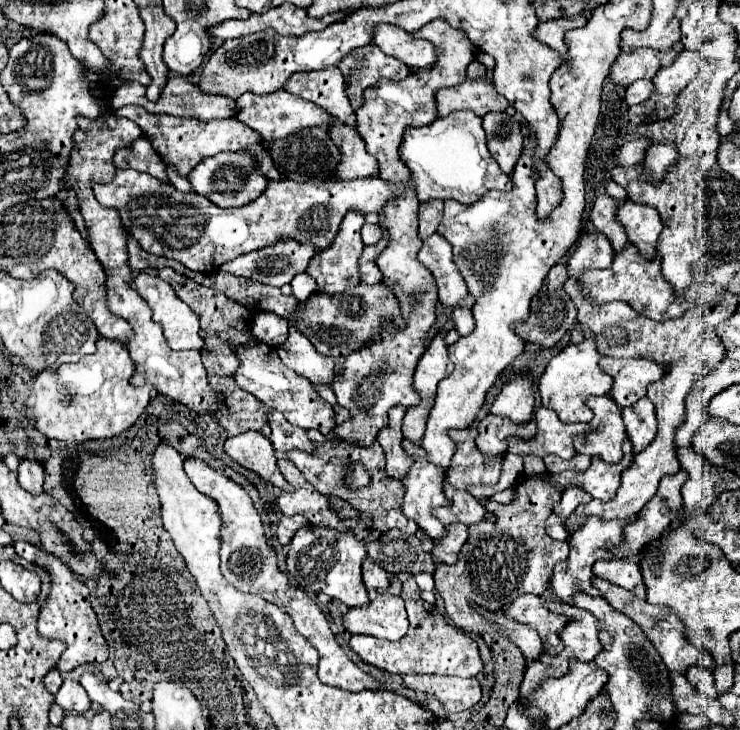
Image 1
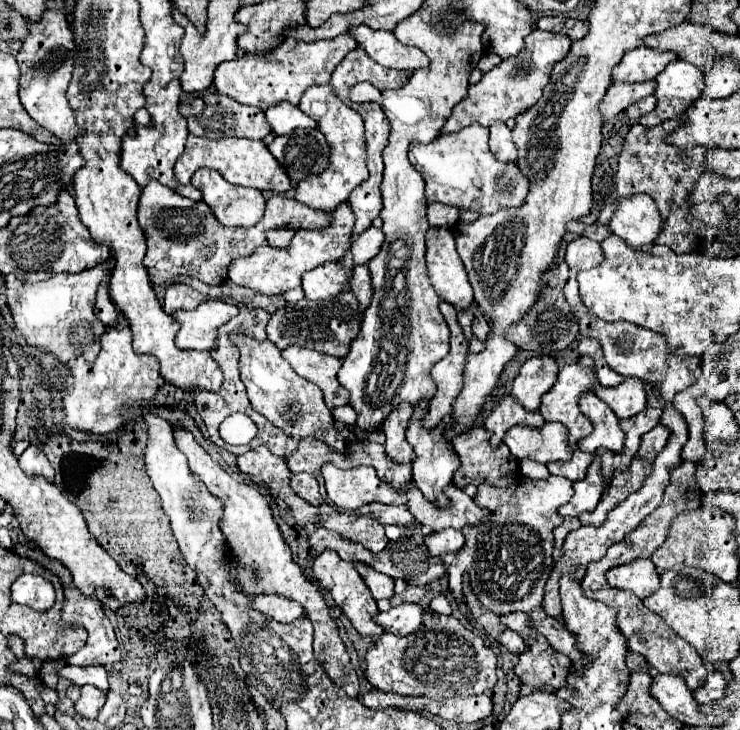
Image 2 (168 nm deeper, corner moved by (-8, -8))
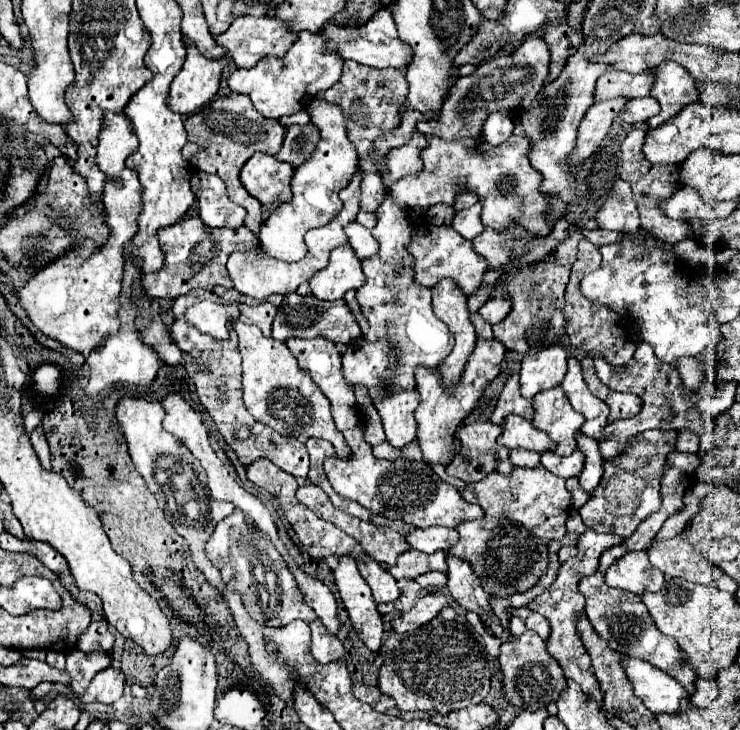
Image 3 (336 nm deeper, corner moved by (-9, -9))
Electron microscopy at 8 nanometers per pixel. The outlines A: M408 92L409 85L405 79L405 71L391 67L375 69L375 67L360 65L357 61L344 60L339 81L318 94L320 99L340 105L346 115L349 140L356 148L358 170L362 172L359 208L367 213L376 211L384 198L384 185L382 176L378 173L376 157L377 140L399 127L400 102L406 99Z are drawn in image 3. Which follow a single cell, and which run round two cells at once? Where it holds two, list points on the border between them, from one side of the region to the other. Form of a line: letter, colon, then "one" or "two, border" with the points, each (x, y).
A: one

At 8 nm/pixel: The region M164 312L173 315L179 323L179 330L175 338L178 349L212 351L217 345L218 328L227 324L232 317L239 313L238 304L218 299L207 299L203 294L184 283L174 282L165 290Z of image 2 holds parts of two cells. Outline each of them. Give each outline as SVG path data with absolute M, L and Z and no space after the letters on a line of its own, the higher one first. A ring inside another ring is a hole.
M174 282L165 290L164 312L173 315L181 309L195 309L205 302L205 296L184 283Z
M205 299L195 309L173 313L179 323L175 338L178 349L212 351L217 345L218 328L239 313L238 304L218 299Z

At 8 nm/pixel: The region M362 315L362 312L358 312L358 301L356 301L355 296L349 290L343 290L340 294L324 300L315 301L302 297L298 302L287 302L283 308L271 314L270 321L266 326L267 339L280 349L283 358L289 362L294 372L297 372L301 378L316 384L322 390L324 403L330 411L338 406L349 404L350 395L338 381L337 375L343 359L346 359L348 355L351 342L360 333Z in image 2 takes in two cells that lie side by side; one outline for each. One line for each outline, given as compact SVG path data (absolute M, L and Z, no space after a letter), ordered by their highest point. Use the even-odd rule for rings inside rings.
M349 290L324 300L310 300L302 297L295 303L287 304L271 314L266 326L267 339L280 351L290 346L305 346L339 359L346 359L351 342L360 333L362 312L358 312L358 301Z
M297 345L285 348L281 354L294 372L322 390L324 403L330 411L349 404L350 395L337 377L343 359Z

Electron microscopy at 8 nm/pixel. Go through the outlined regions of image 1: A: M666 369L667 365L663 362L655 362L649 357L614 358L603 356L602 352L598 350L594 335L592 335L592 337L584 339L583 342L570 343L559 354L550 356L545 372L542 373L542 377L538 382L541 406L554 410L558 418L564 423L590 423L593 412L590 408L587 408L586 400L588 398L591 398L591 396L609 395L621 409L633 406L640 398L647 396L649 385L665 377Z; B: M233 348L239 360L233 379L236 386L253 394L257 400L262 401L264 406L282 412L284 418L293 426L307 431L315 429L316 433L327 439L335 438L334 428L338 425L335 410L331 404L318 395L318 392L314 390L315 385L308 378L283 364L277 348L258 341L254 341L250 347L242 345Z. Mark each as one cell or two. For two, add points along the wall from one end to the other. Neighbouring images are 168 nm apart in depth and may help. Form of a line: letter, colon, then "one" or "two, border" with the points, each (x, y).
A: two, border (603, 357), (598, 362), (612, 379), (609, 394)
B: one

